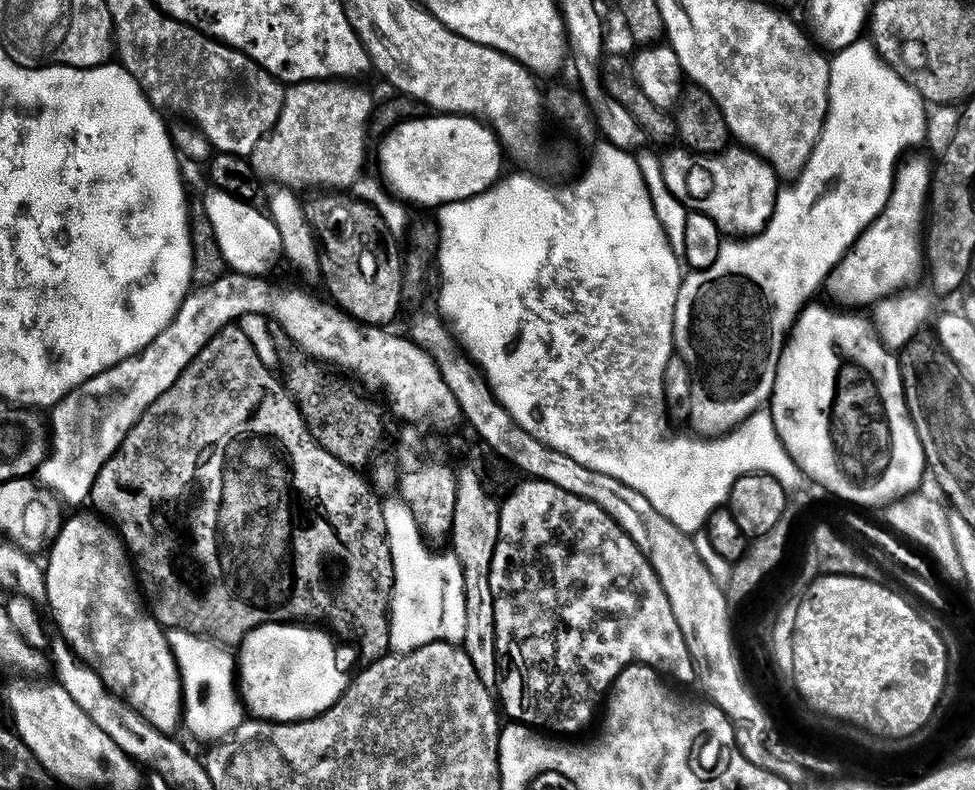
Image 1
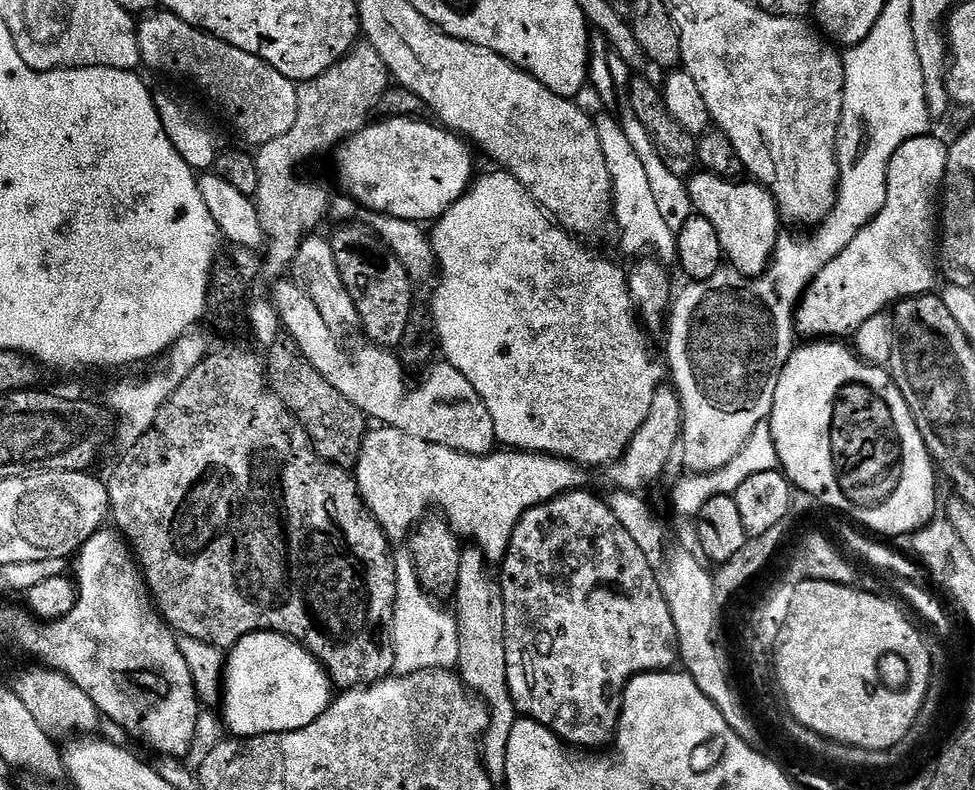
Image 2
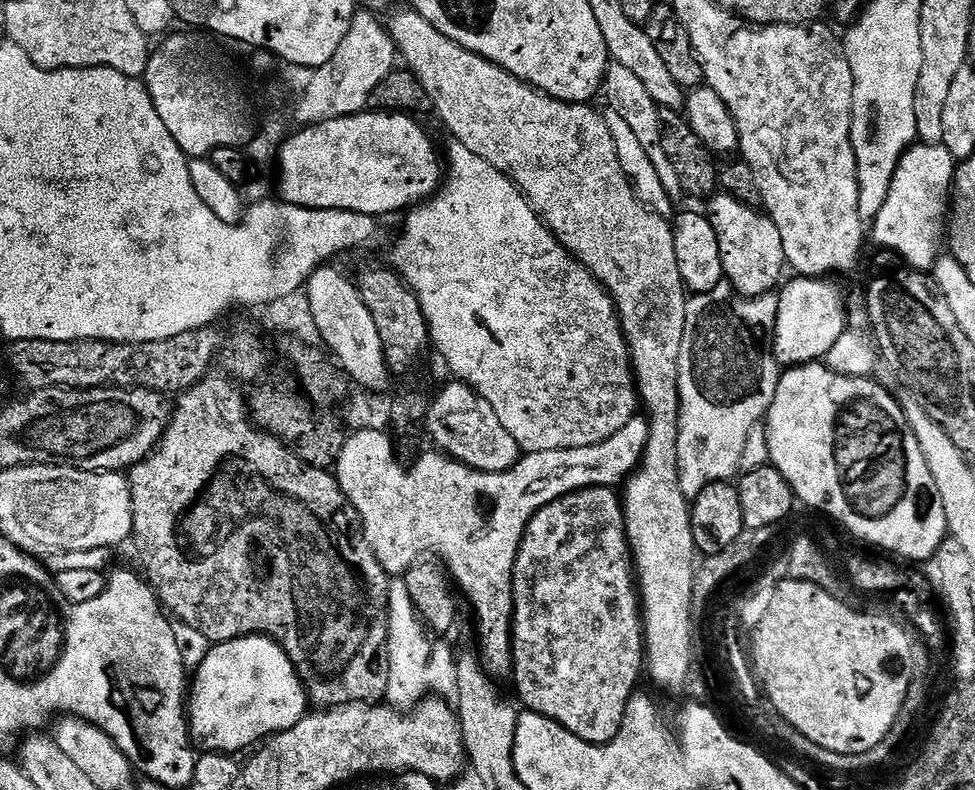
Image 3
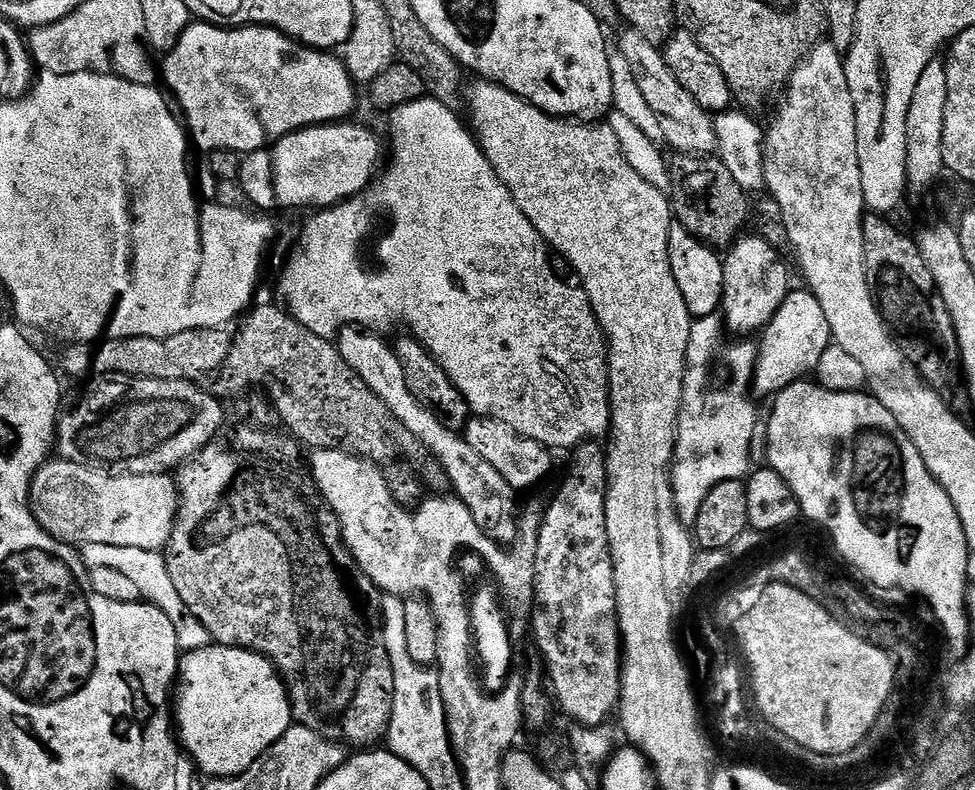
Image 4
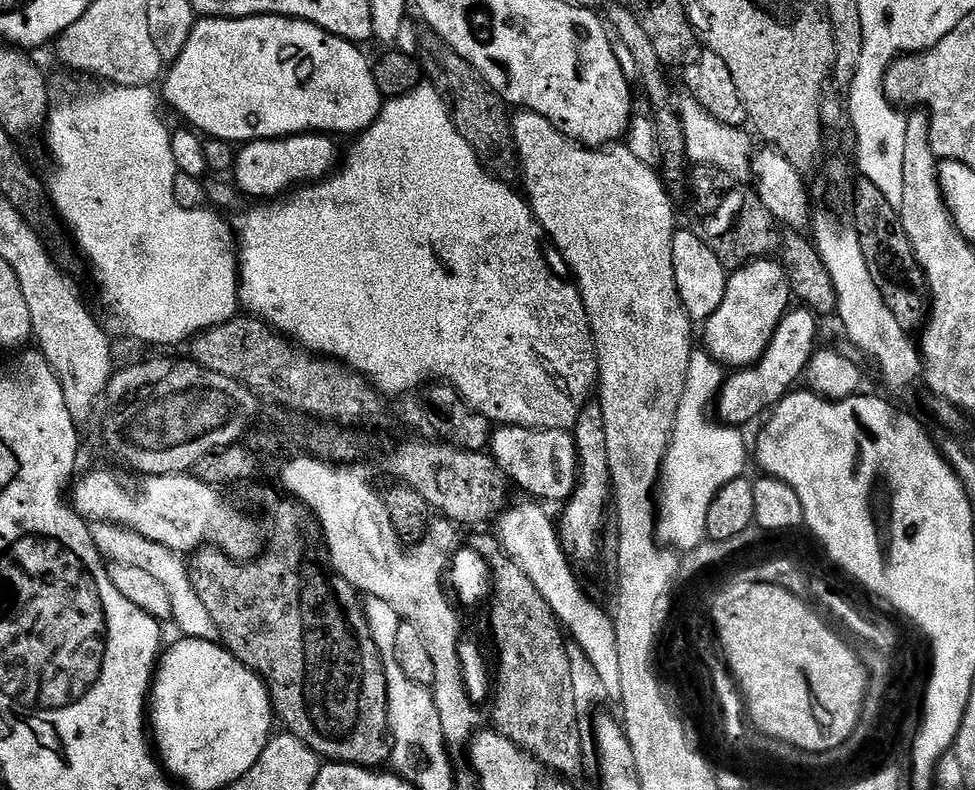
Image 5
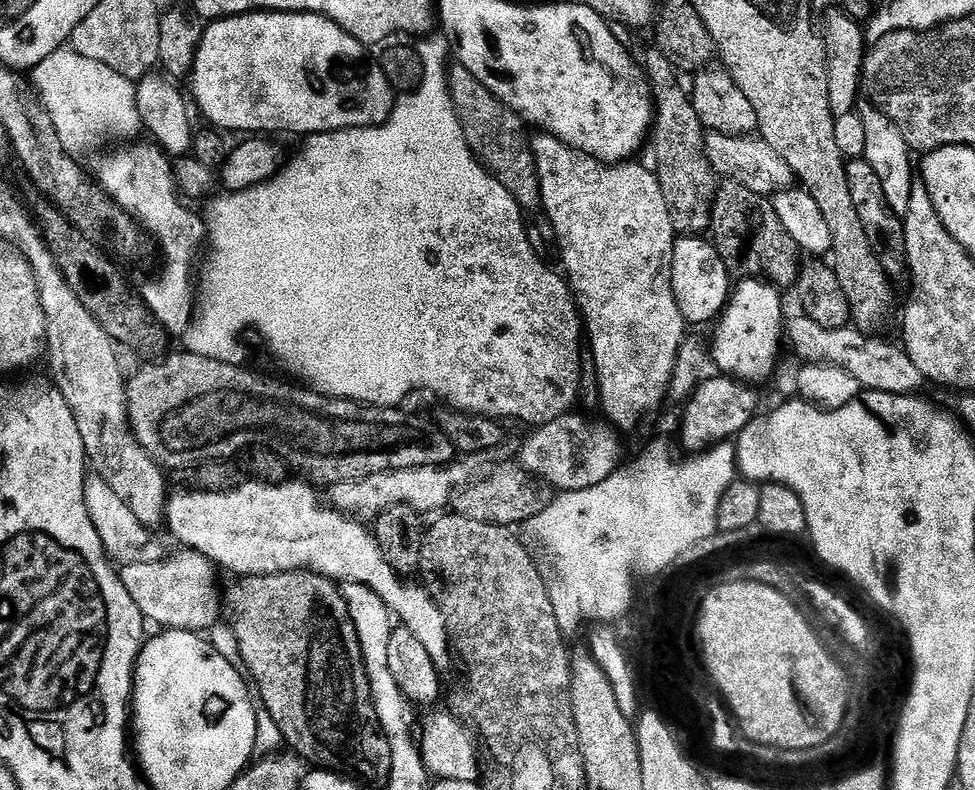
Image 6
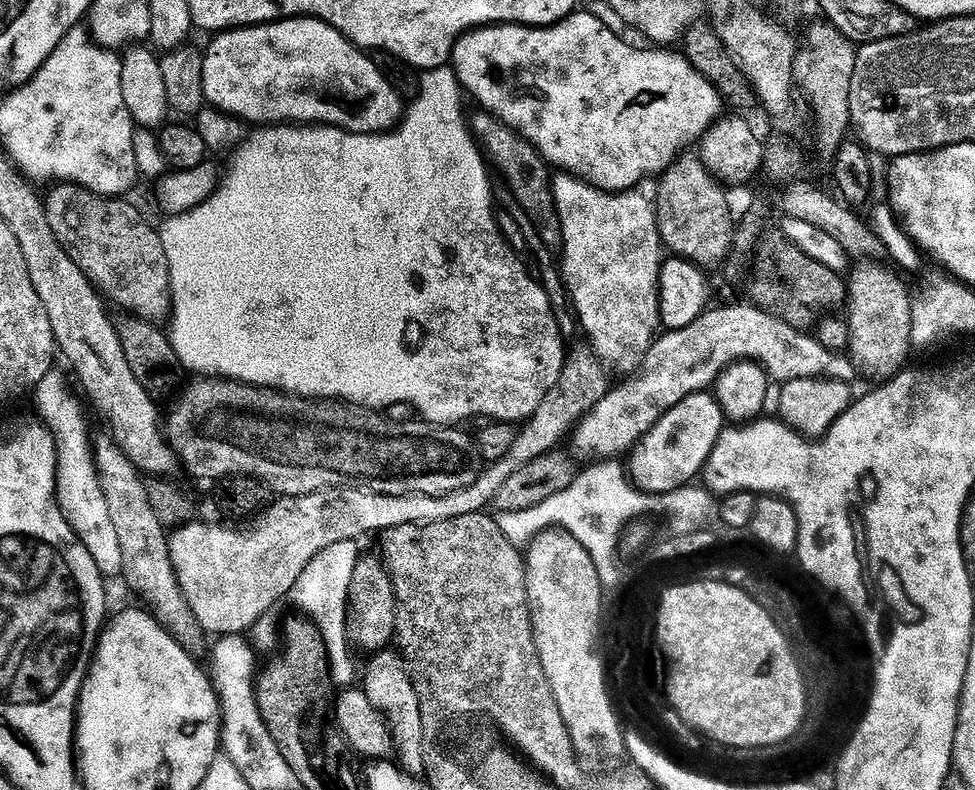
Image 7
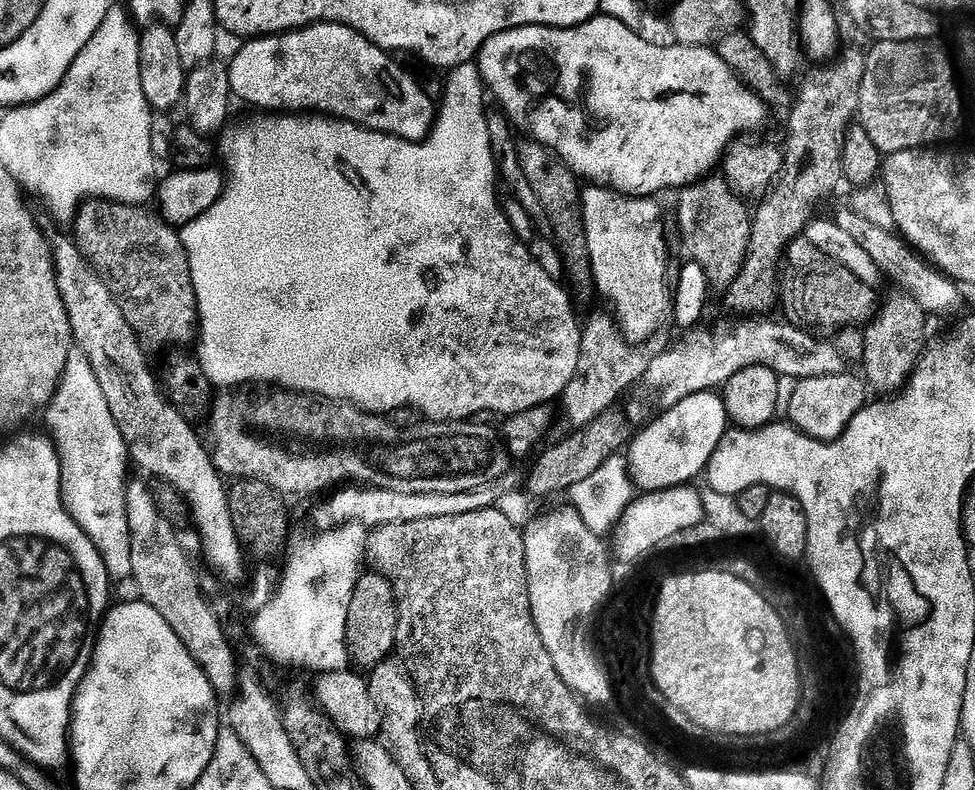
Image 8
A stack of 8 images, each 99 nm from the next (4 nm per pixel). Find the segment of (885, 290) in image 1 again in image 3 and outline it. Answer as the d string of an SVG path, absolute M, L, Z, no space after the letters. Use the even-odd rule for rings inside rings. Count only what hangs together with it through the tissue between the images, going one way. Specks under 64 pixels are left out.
M943 144L912 145L900 157L890 182L890 194L870 224L870 240L888 252L897 252L903 263L917 270L931 270L946 244L950 193L958 162ZM940 247L942 249L940 249ZM802 275L792 279L796 280L779 289L776 302L776 359L784 366L814 364L827 357L830 346L834 346L846 331L844 300L827 284L827 279Z

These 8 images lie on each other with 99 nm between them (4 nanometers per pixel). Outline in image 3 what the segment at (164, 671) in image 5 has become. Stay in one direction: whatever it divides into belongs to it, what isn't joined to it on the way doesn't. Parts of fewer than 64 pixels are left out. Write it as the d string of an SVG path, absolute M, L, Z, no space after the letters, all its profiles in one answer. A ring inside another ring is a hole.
M243 636L237 640L228 640L224 644L209 647L206 658L200 663L199 668L195 669L194 679L190 684L190 699L186 704L191 734L206 734L206 750L212 754L243 753L240 752L243 748L249 747L248 749L251 749L253 746L259 745L265 738L275 736L277 732L284 732L288 728L294 727L295 724L306 715L309 708L310 701L308 699L308 693L304 691L304 684L301 682L300 676L294 670L290 658L276 645L276 642L268 636Z

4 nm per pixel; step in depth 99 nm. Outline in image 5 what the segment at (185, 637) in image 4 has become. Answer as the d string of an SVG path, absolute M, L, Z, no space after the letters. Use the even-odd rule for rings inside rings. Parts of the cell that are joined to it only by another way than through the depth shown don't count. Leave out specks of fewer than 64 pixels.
M100 522L95 525L94 535L96 544L100 547L100 555L117 564L129 564L138 570L146 570L146 574L154 574L162 586L166 586L166 594L172 603L171 619L181 628L185 637L193 640L220 640L218 626L214 626L214 618L206 614L206 606L202 606L202 598L192 585L189 565L183 555L177 554L170 548L164 548L161 544L155 544L153 540L147 540L144 536L138 536L135 532L119 527L109 522Z

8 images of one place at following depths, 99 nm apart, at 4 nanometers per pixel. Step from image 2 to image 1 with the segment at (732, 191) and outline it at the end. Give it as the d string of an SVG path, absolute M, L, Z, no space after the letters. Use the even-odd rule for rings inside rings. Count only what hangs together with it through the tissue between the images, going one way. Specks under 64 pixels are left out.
M740 146L729 147L727 151L719 155L697 155L690 160L692 161L687 164L680 152L672 152L669 156L663 157L666 186L670 186L670 192L679 200L683 200L691 211L706 214L706 218L716 223L725 237L755 238L761 236L776 209L776 197L782 191L782 184L776 171L754 152Z

